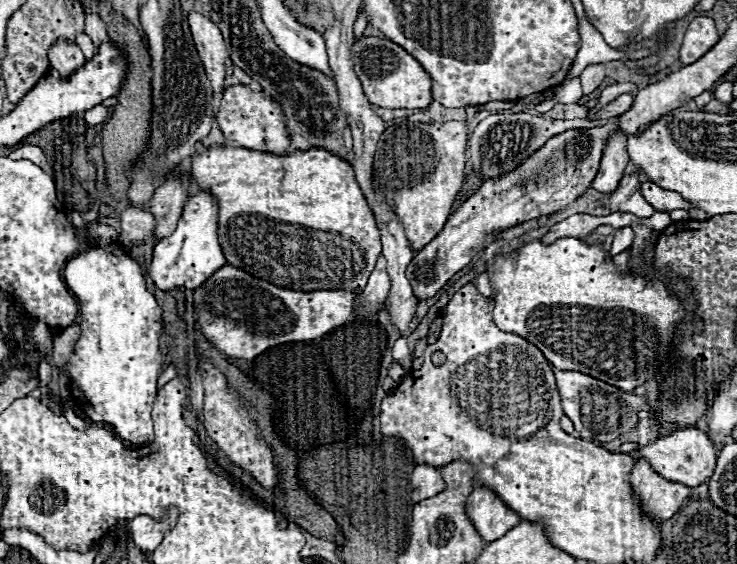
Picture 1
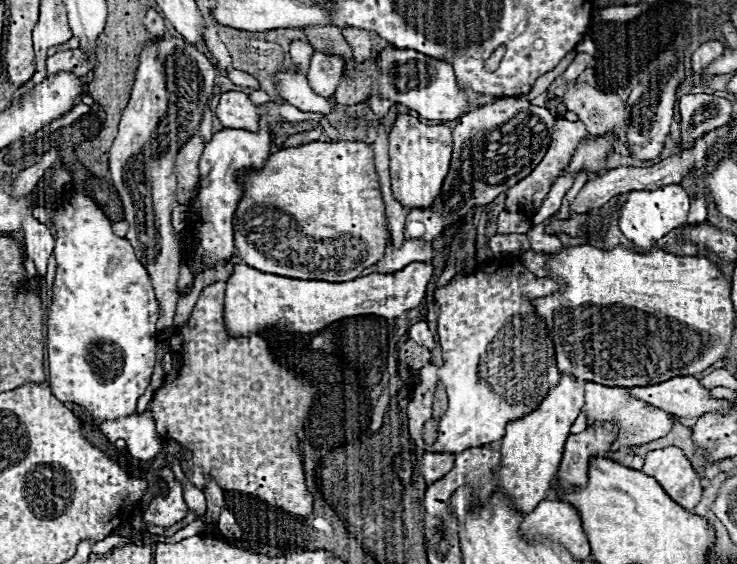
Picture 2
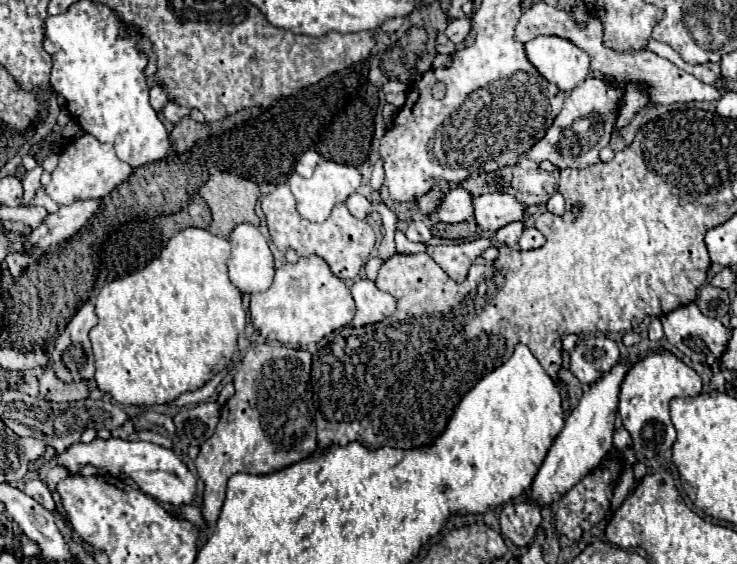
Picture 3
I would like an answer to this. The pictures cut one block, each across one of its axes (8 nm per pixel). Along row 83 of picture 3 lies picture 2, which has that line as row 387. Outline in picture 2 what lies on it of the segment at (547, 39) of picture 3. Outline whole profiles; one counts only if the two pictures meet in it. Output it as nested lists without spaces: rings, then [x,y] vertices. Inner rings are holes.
[[[562,374],[560,382],[548,390],[542,402],[522,418],[508,422],[506,434],[502,438],[502,462],[498,472],[498,488],[514,498],[516,508],[522,514],[528,514],[546,498],[550,482],[560,464],[564,452],[564,442],[570,434],[570,426],[584,408],[584,382],[574,376]]]

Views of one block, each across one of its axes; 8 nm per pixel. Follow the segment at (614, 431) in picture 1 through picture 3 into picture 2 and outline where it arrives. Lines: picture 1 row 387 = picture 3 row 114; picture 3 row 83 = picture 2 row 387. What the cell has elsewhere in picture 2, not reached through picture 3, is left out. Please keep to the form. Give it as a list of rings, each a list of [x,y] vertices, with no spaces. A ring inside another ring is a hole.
[[[586,382],[584,384],[584,398],[586,398],[586,404],[584,404],[582,412],[588,416],[590,426],[600,424],[600,422],[608,422],[608,420],[616,420],[622,424],[620,440],[616,440],[614,448],[640,446],[640,444],[648,444],[652,440],[664,438],[668,432],[672,432],[674,422],[676,422],[676,418],[672,414],[628,396],[628,392],[624,392],[624,388],[618,388],[618,386],[600,386],[600,384]]]

